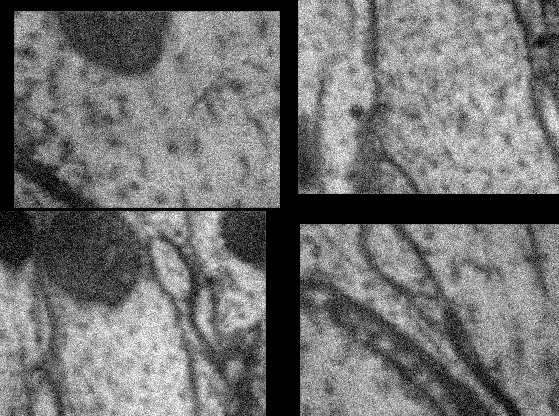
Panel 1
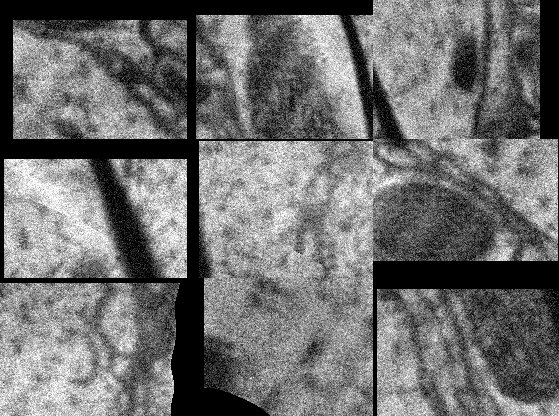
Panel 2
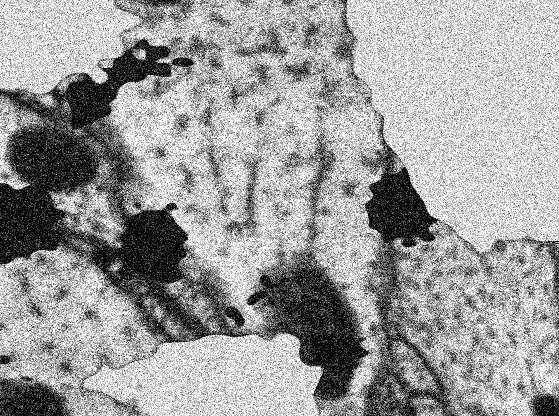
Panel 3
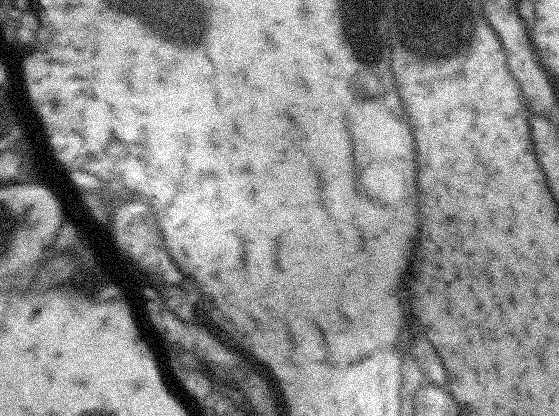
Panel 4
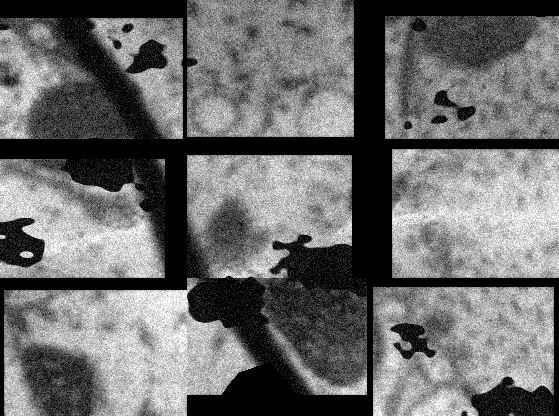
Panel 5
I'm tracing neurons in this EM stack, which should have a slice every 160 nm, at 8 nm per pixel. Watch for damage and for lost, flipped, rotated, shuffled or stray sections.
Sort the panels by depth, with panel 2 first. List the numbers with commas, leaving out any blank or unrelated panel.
2, 5, 3, 1, 4

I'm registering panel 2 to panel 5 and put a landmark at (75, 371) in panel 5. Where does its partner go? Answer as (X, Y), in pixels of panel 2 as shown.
(228, 356)

